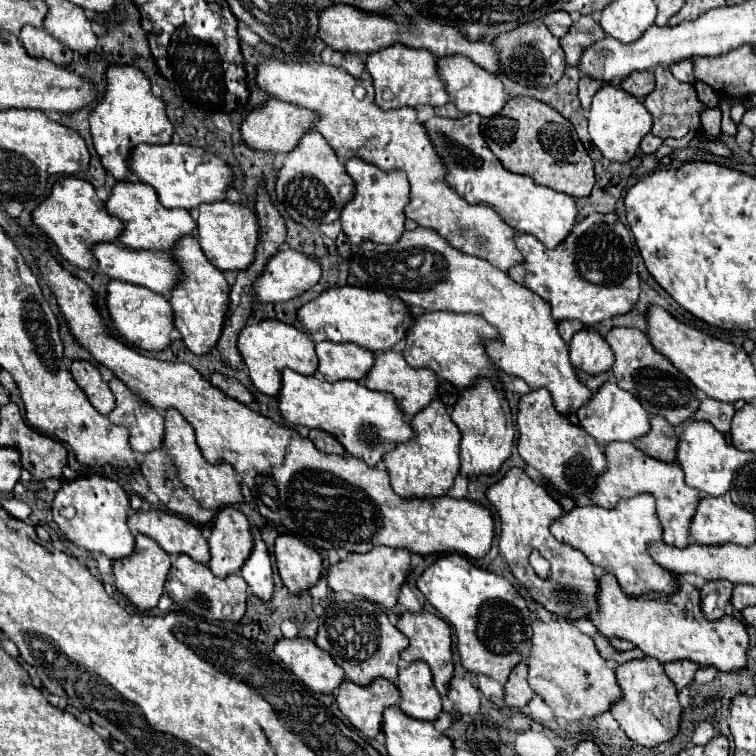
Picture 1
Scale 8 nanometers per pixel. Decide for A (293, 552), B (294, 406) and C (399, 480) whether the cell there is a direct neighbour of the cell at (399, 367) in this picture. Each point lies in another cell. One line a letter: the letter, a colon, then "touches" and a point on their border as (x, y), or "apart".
A: apart
B: touches (389, 393)
C: touches (422, 409)

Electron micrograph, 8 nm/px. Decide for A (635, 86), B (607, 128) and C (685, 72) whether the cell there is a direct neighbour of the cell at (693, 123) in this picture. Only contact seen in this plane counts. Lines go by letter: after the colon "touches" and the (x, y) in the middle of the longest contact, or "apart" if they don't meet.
A: touches (654, 85)
B: touches (650, 114)
C: touches (678, 79)

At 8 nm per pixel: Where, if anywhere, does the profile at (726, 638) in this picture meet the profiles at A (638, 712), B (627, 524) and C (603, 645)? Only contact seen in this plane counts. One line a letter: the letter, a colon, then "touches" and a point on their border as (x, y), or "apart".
A: touches (655, 658)
B: touches (643, 594)
C: touches (640, 650)

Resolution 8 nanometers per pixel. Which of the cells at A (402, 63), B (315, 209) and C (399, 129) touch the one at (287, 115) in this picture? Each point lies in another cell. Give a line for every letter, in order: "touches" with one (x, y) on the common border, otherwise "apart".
A: apart
B: touches (299, 140)
C: touches (300, 106)

